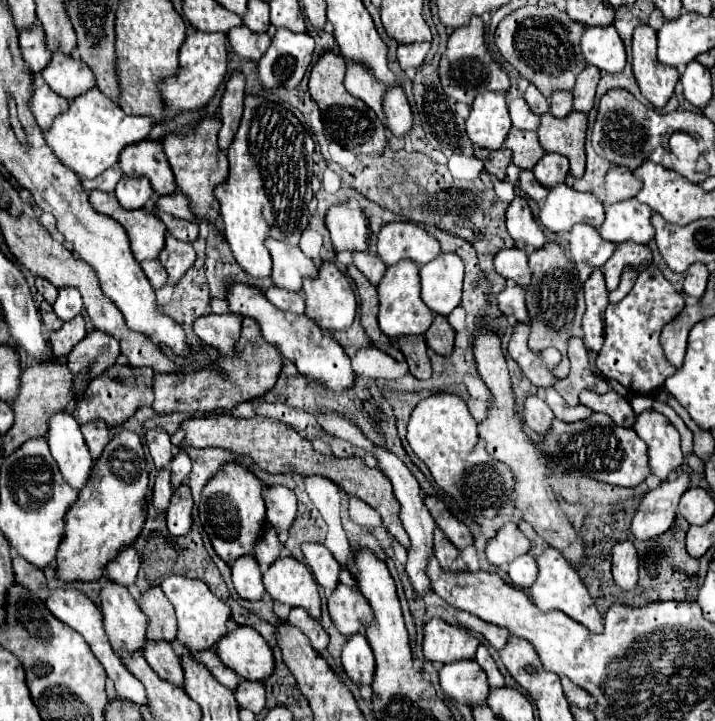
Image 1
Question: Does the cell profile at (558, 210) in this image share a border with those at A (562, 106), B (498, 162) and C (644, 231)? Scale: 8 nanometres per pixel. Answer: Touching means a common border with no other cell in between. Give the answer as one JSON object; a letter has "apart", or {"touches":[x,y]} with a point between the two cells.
{"A":"apart","B":"apart","C":{"touches":[604,219]}}

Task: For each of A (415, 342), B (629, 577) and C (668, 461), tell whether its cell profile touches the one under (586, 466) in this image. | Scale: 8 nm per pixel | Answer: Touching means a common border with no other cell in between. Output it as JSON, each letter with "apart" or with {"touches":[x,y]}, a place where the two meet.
{"A":"apart","B":"apart","C":{"touches":[646,446]}}

